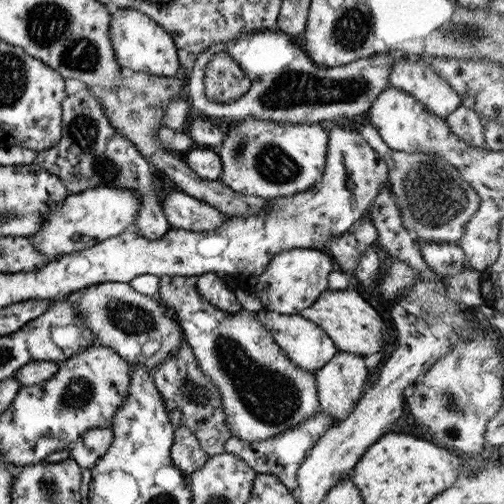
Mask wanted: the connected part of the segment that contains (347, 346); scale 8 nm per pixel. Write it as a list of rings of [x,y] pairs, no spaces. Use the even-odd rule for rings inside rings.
[[[357,288],[342,291],[327,290],[321,292],[317,300],[299,315],[321,328],[338,351],[364,358],[377,355],[381,351],[381,346],[385,344],[385,338],[393,339],[392,328],[387,328],[383,318],[370,303]]]

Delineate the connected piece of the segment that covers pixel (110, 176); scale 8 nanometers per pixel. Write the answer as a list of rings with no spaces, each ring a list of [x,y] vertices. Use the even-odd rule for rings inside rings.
[[[87,88],[81,89],[74,94],[65,95],[62,102],[61,130],[61,138],[51,148],[35,153],[33,164],[43,168],[49,174],[58,176],[68,193],[78,193],[97,187],[121,188],[121,190],[135,188],[135,190],[139,190],[141,192],[139,207],[137,207],[137,215],[133,219],[132,228],[145,240],[163,238],[163,234],[170,229],[170,226],[160,205],[158,184],[160,175],[145,158],[142,158],[135,145],[129,143],[129,139],[109,123],[107,115],[101,109],[101,103],[97,101],[95,95],[89,95]]]

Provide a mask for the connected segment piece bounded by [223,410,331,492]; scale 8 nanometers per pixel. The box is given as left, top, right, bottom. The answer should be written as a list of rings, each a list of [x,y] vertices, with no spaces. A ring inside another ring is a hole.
[[[317,410],[313,416],[309,416],[306,420],[299,422],[295,427],[265,440],[251,441],[249,443],[249,441],[243,441],[231,436],[223,443],[223,453],[239,456],[255,472],[272,474],[285,488],[292,492],[295,490],[294,478],[297,467],[301,464],[311,446],[315,444],[317,438],[323,435],[329,425],[331,425],[328,422],[328,417],[322,413]]]

